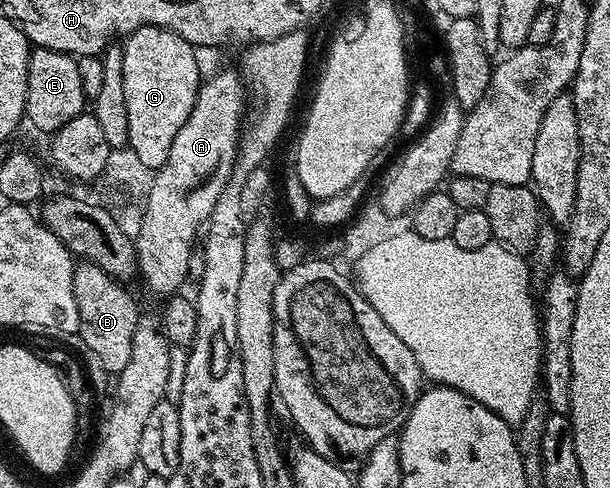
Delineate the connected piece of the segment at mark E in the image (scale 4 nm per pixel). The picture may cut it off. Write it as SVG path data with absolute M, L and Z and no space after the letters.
M34 47L28 61L28 89L26 90L27 124L31 123L38 131L53 133L58 131L72 117L83 114L88 100L84 93L84 85L80 85L80 69L75 56L65 55L56 49Z

